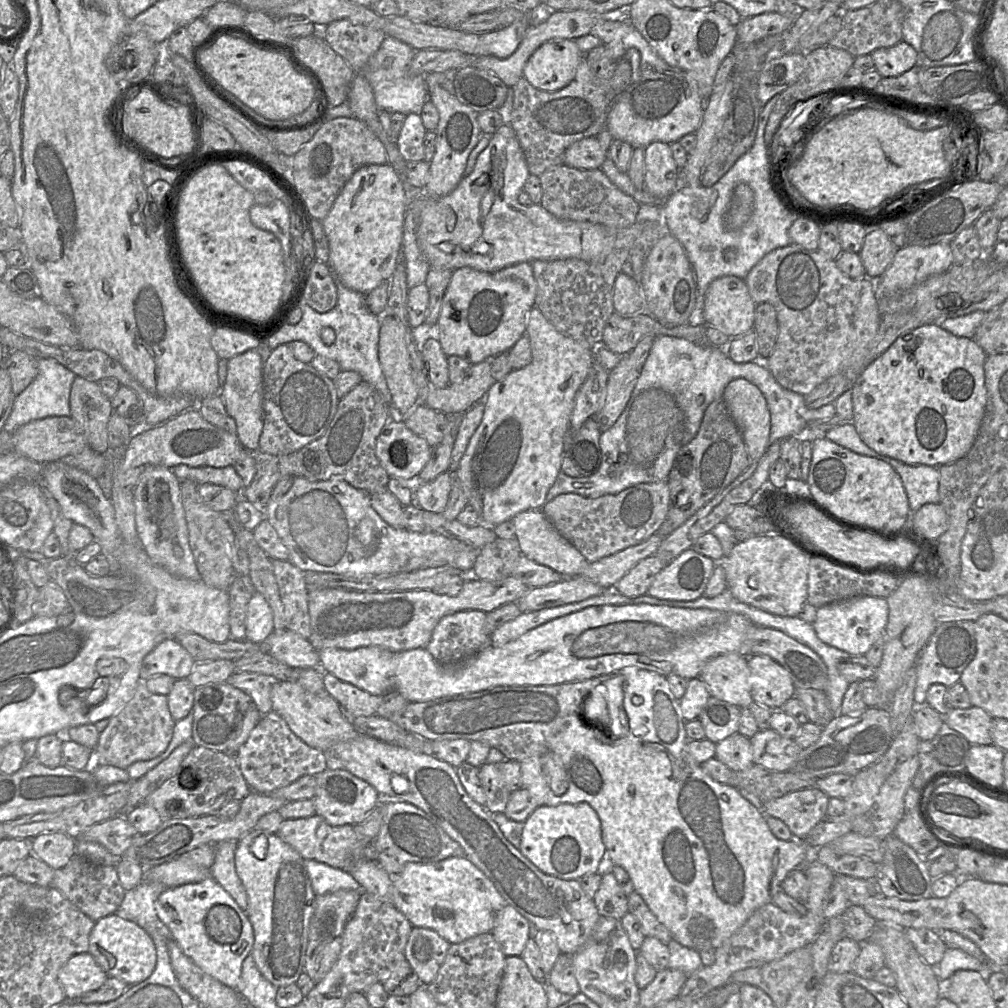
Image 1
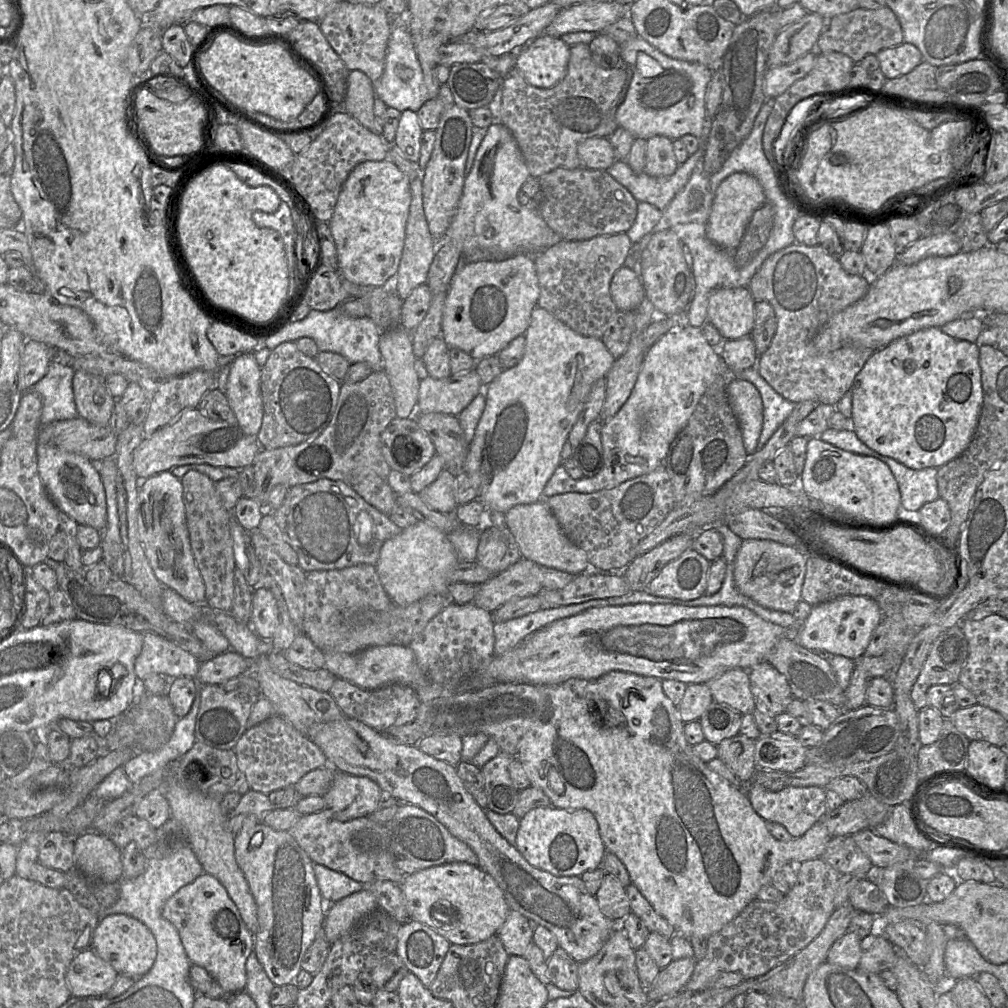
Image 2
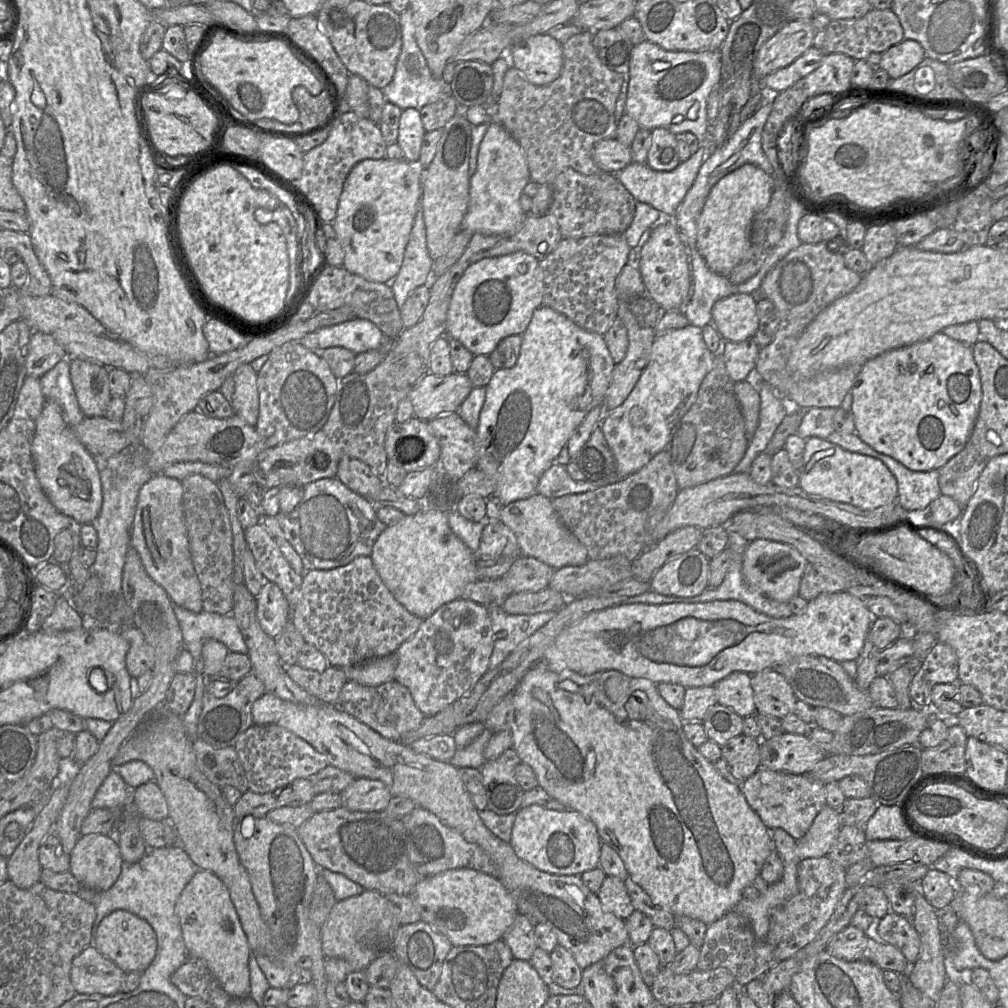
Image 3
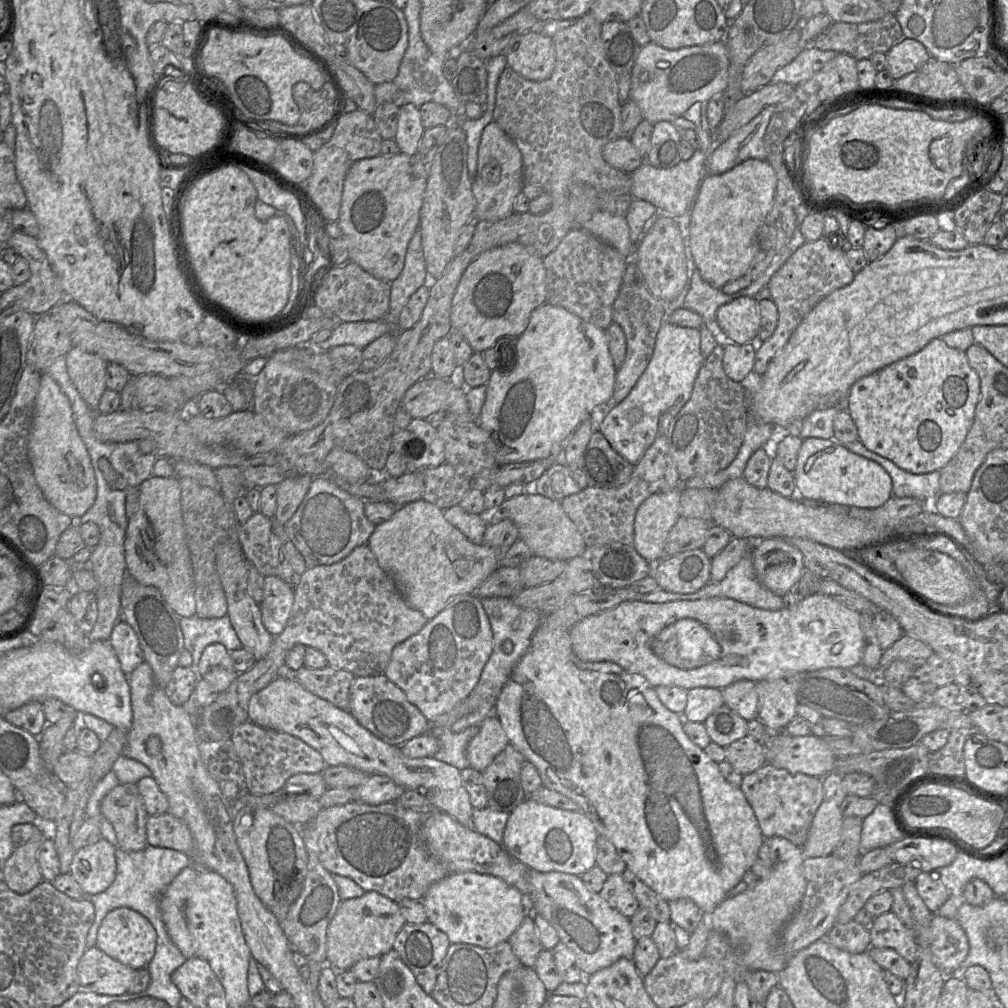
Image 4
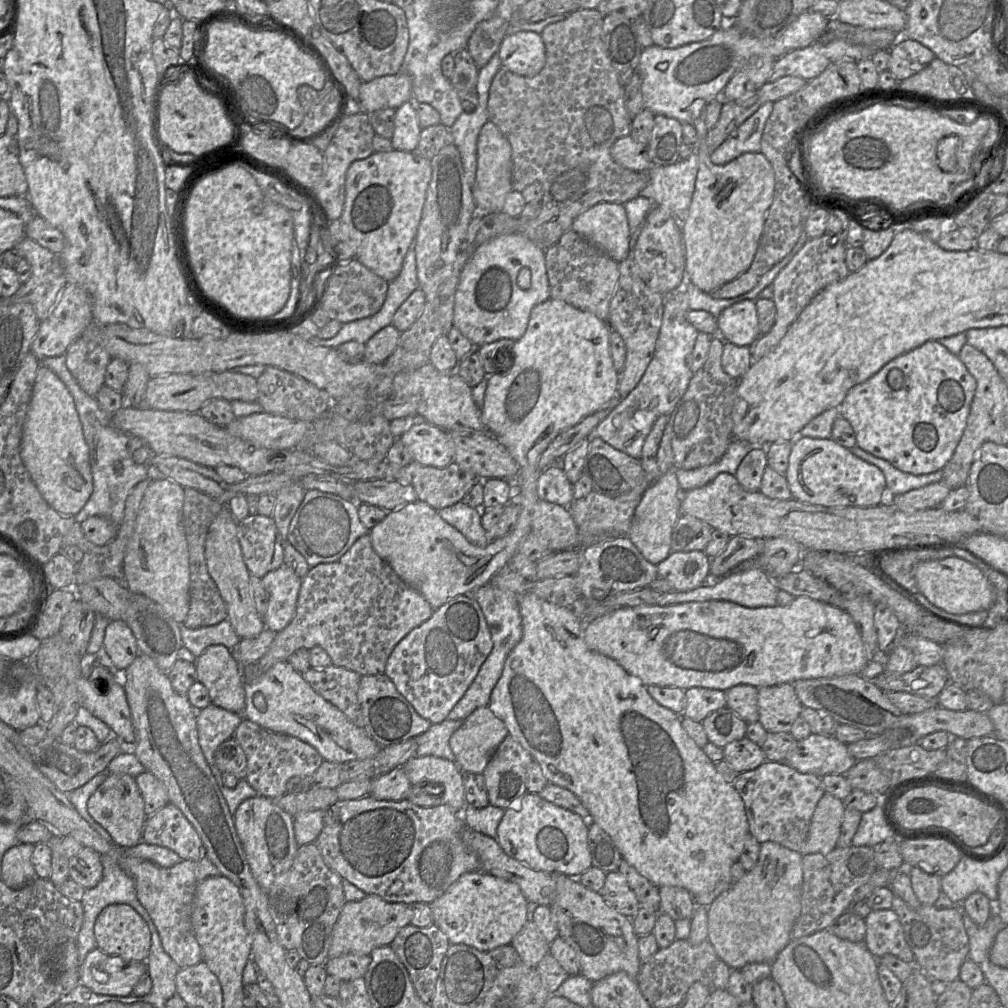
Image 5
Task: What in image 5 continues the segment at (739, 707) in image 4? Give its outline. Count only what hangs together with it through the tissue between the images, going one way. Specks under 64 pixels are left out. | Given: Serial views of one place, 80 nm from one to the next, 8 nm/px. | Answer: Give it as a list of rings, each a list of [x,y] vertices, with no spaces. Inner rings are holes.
[[[739,684],[725,691],[726,706],[747,724],[759,720],[758,689],[752,685]]]

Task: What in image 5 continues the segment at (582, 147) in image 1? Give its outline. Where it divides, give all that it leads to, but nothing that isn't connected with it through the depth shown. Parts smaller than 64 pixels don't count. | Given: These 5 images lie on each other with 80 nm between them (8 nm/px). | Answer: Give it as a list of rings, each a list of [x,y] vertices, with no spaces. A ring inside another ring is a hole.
[[[629,135],[617,139],[610,153],[617,164],[635,172],[647,172],[652,166],[647,145],[635,141]]]

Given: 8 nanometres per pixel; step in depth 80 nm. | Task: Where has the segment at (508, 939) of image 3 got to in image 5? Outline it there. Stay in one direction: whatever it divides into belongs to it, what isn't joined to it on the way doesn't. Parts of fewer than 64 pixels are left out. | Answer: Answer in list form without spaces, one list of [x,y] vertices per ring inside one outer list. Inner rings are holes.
[[[531,918],[513,938],[511,945],[516,949],[523,962],[533,967],[536,967],[550,949],[550,943],[546,941]]]

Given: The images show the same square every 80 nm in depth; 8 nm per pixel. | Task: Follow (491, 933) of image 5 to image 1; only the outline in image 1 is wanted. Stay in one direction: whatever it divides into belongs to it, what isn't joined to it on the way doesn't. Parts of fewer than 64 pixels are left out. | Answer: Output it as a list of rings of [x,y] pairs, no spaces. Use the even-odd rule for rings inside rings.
[[[464,855],[432,863],[407,863],[399,874],[390,876],[394,906],[413,927],[432,929],[450,944],[462,942],[482,933],[491,933],[497,912],[506,905],[491,880]]]

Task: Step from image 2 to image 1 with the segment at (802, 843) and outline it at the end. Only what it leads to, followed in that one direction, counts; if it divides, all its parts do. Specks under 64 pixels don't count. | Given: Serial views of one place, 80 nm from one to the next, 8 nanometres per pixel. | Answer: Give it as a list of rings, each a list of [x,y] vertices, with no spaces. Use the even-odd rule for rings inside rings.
[[[625,667],[618,671],[620,676],[624,677],[623,690],[624,701],[623,706],[629,720],[629,732],[623,737],[608,738],[604,732],[600,732],[599,728],[584,715],[583,721],[579,714],[568,715],[565,717],[565,725],[563,728],[551,738],[549,742],[549,750],[557,758],[557,762],[566,772],[568,789],[563,795],[555,795],[547,784],[547,779],[543,773],[541,761],[539,757],[529,757],[520,762],[522,788],[529,792],[533,803],[539,806],[557,806],[563,803],[588,803],[597,813],[601,822],[601,838],[605,845],[605,856],[608,864],[605,870],[611,868],[612,865],[621,866],[628,873],[636,891],[645,901],[651,912],[656,916],[658,921],[662,923],[671,933],[672,939],[677,941],[684,947],[701,951],[716,950],[722,943],[735,933],[750,917],[750,915],[758,908],[772,903],[773,895],[782,890],[781,883],[786,876],[795,869],[802,867],[807,857],[810,855],[810,848],[804,841],[792,838],[789,841],[783,841],[776,838],[768,828],[766,823],[766,815],[763,811],[755,808],[750,802],[742,797],[739,790],[729,784],[720,783],[711,778],[701,765],[697,763],[686,750],[688,738],[685,731],[685,723],[680,708],[680,700],[672,694],[667,678],[644,669],[637,667]],[[634,696],[642,698],[640,707],[635,707],[632,701]]]

